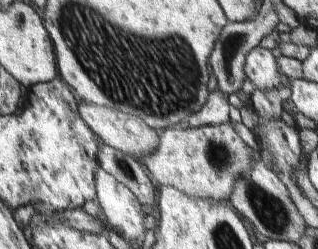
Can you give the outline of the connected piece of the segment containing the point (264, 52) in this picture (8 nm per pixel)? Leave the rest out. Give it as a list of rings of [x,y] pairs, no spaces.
[[[261,46],[249,52],[246,60],[245,76],[254,88],[261,90],[261,92],[278,89],[286,85],[277,58],[273,56],[271,49],[265,49]]]

